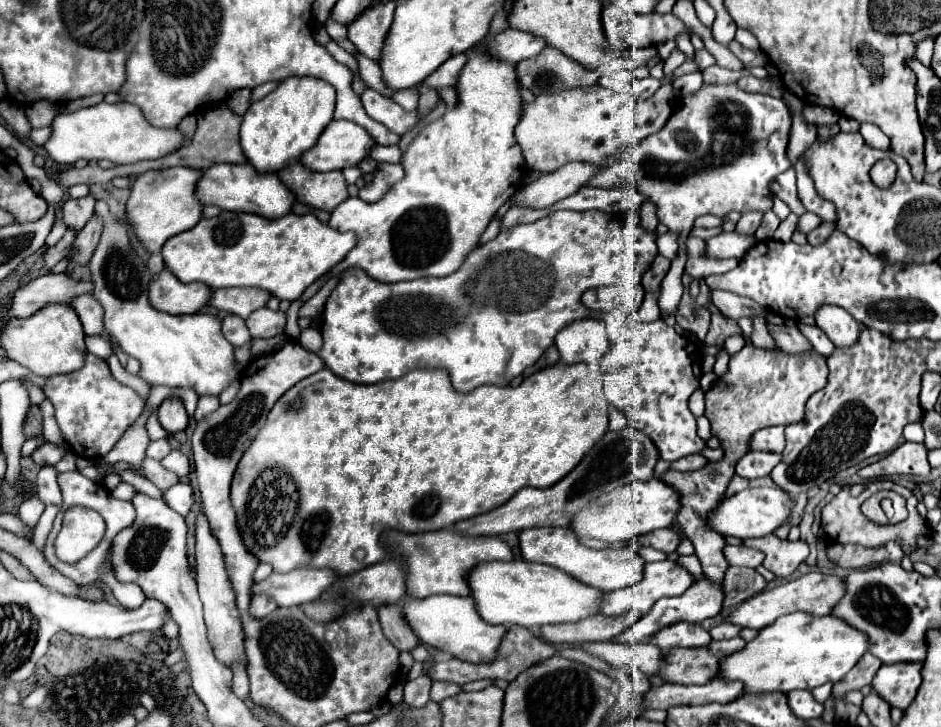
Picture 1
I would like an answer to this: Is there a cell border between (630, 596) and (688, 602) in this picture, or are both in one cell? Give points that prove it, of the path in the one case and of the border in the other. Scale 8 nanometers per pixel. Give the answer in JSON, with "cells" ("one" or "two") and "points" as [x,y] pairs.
{"cells":"two","points":[[639,616],[646,615],[659,599],[683,595],[693,583],[696,583]]}

